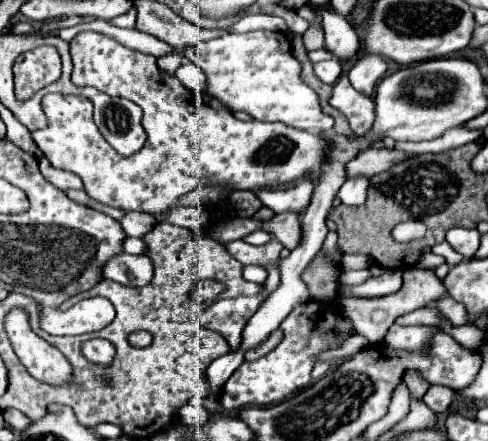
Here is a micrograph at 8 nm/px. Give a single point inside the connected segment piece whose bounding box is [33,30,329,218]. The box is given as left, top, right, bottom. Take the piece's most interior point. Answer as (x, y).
(192, 140)

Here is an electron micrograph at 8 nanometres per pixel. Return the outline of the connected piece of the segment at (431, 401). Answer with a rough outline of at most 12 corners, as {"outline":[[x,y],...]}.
{"outline":[[429,386],[423,402],[435,412],[449,410],[455,398],[451,388]]}

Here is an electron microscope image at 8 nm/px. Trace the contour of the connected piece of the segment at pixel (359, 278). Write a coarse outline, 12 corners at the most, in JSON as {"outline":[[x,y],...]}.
{"outline":[[369,269],[342,271],[337,284],[361,284],[372,277]]}

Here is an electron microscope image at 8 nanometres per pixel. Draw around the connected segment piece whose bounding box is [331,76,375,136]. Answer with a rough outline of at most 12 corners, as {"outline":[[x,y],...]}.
{"outline":[[341,76],[331,106],[365,136],[375,120],[373,100]]}

